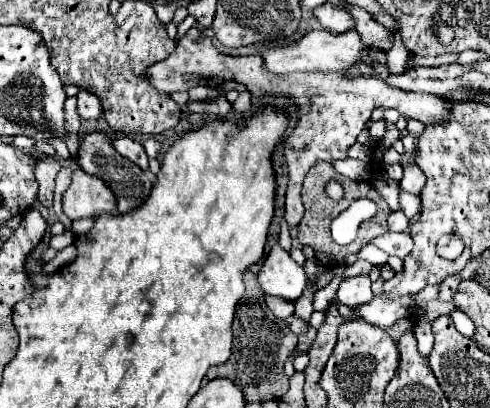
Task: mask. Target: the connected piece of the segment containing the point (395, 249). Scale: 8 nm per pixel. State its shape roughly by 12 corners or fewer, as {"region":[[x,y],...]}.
{"region":[[387,231],[373,243],[387,255],[405,257],[413,249],[407,231]]}

